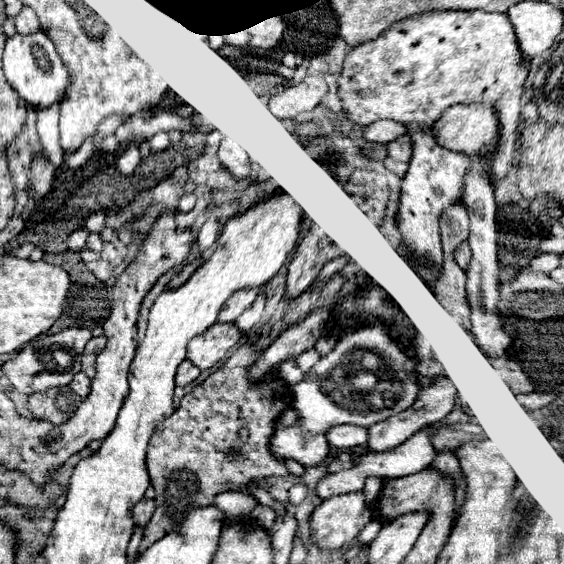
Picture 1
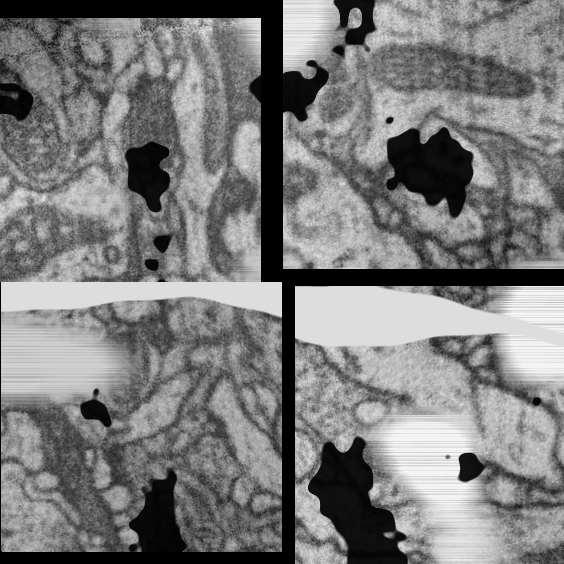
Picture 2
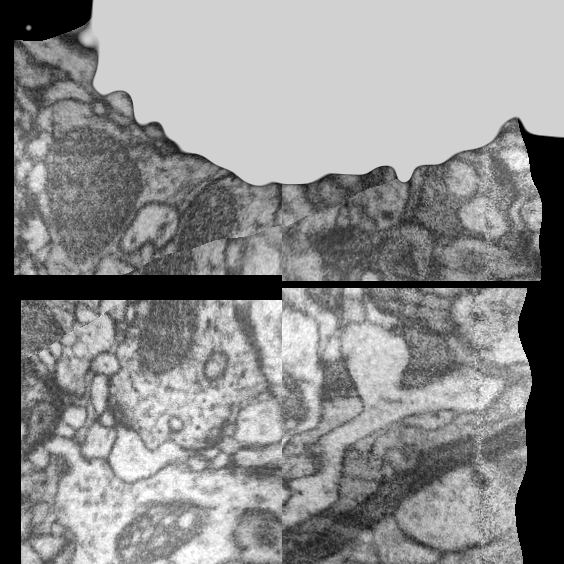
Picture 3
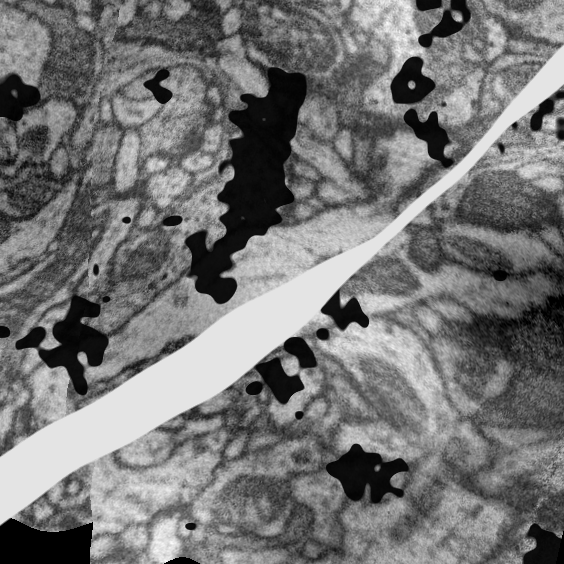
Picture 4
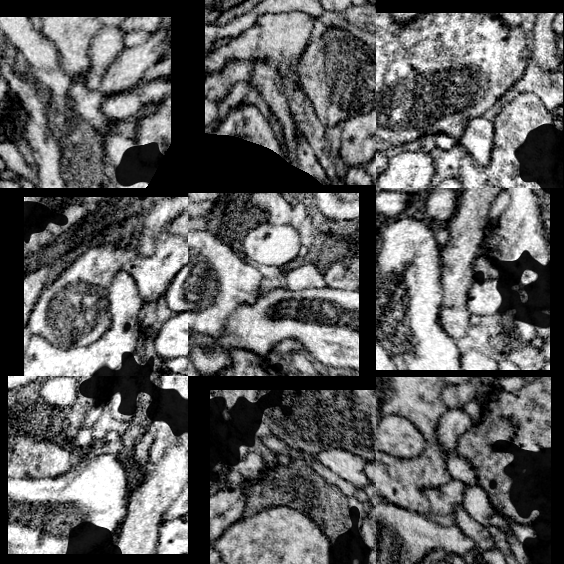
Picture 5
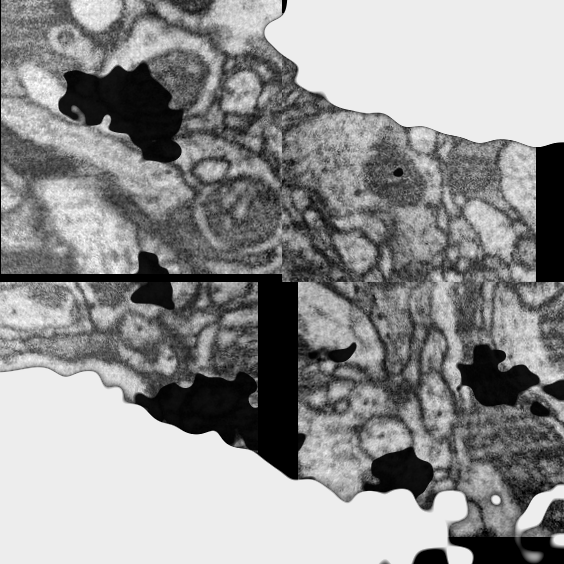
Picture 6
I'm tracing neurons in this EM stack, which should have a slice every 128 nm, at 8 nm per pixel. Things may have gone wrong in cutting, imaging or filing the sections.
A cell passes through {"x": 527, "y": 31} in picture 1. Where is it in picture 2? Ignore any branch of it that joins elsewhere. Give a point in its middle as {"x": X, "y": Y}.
{"x": 1, "y": 184}

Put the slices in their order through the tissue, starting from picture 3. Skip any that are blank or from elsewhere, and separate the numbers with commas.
3, 5, 6, 4, 2, 1

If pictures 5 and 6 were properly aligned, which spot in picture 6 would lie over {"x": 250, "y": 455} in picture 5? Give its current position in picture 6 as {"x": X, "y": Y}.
{"x": 471, "y": 227}

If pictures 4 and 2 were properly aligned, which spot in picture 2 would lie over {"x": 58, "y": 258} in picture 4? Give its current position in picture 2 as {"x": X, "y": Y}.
{"x": 430, "y": 540}

